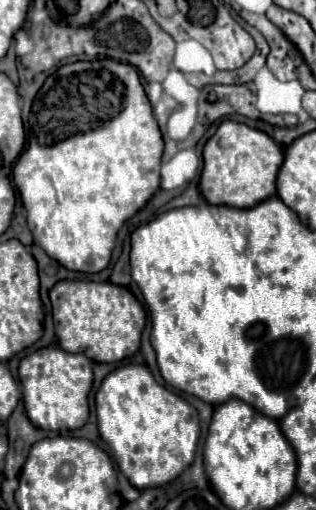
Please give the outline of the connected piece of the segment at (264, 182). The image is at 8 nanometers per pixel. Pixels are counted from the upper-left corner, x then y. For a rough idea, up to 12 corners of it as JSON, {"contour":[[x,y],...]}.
{"contour":[[225,120],[203,148],[209,204],[275,196],[283,148]]}

